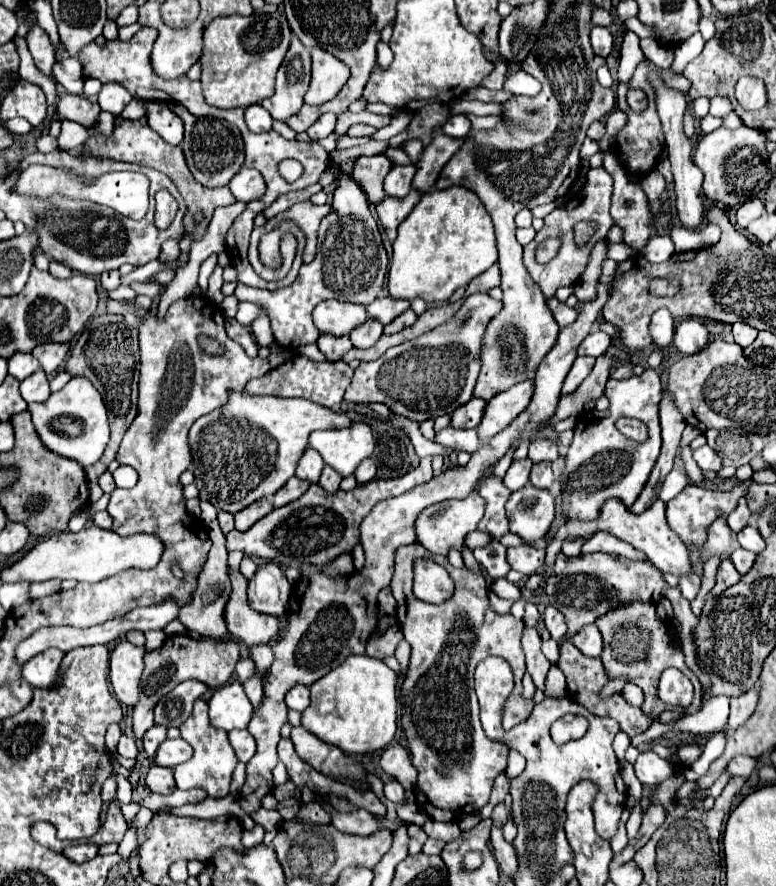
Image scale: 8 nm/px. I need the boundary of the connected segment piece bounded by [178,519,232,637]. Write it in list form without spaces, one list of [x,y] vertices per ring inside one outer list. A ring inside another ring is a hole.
[[[214,519],[208,525],[208,535],[212,539],[212,549],[208,553],[208,561],[206,561],[202,573],[198,575],[198,585],[196,585],[196,589],[192,593],[192,601],[188,605],[182,605],[178,617],[184,623],[184,627],[190,629],[190,631],[198,631],[204,637],[222,637],[222,635],[228,633],[226,621],[224,621],[224,611],[226,611],[226,603],[230,599],[232,585],[230,585],[228,563],[226,563],[226,557],[228,557],[226,541],[224,541],[224,533],[222,533],[222,529],[218,525],[218,519]]]

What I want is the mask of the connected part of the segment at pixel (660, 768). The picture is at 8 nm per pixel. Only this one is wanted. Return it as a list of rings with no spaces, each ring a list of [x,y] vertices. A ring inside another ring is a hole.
[[[652,751],[640,753],[640,757],[634,763],[634,769],[636,769],[638,781],[642,785],[650,785],[650,787],[656,787],[658,783],[664,781],[664,777],[670,777],[674,773],[674,767]]]

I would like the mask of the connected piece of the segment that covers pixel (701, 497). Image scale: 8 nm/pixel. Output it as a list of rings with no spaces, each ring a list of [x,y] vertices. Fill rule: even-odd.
[[[688,477],[688,485],[672,499],[666,503],[666,521],[670,525],[670,529],[682,539],[682,543],[690,549],[690,559],[692,559],[692,567],[700,578],[703,576],[703,563],[700,561],[700,549],[706,541],[706,535],[708,535],[708,527],[710,523],[724,511],[726,515],[736,507],[738,499],[746,495],[748,485],[752,483],[752,480],[748,480],[740,485],[736,485],[731,491],[721,492],[712,491],[712,489],[704,489],[704,487],[698,487],[690,481]]]

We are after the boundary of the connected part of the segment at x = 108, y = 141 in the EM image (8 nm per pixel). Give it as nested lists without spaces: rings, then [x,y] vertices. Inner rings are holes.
[[[116,117],[114,119],[114,133],[110,137],[90,137],[84,141],[84,149],[80,153],[80,157],[100,157],[100,159],[116,159],[116,161],[128,161],[128,163],[146,163],[148,167],[154,167],[156,171],[162,171],[166,173],[176,189],[180,191],[182,199],[186,201],[186,215],[184,215],[184,229],[186,229],[186,235],[192,233],[192,239],[198,241],[204,237],[206,229],[208,229],[208,223],[214,215],[214,209],[216,207],[226,207],[226,205],[232,205],[236,203],[234,195],[230,193],[228,187],[220,187],[220,189],[208,189],[204,185],[200,185],[190,169],[186,167],[186,161],[184,161],[184,153],[180,147],[172,147],[168,145],[166,141],[162,141],[162,137],[158,137],[158,133],[154,133],[154,129],[150,129],[146,117],[140,117],[136,121],[132,119],[122,119],[122,117]],[[194,211],[204,211],[204,221],[200,225],[196,225],[192,221],[192,215]]]

